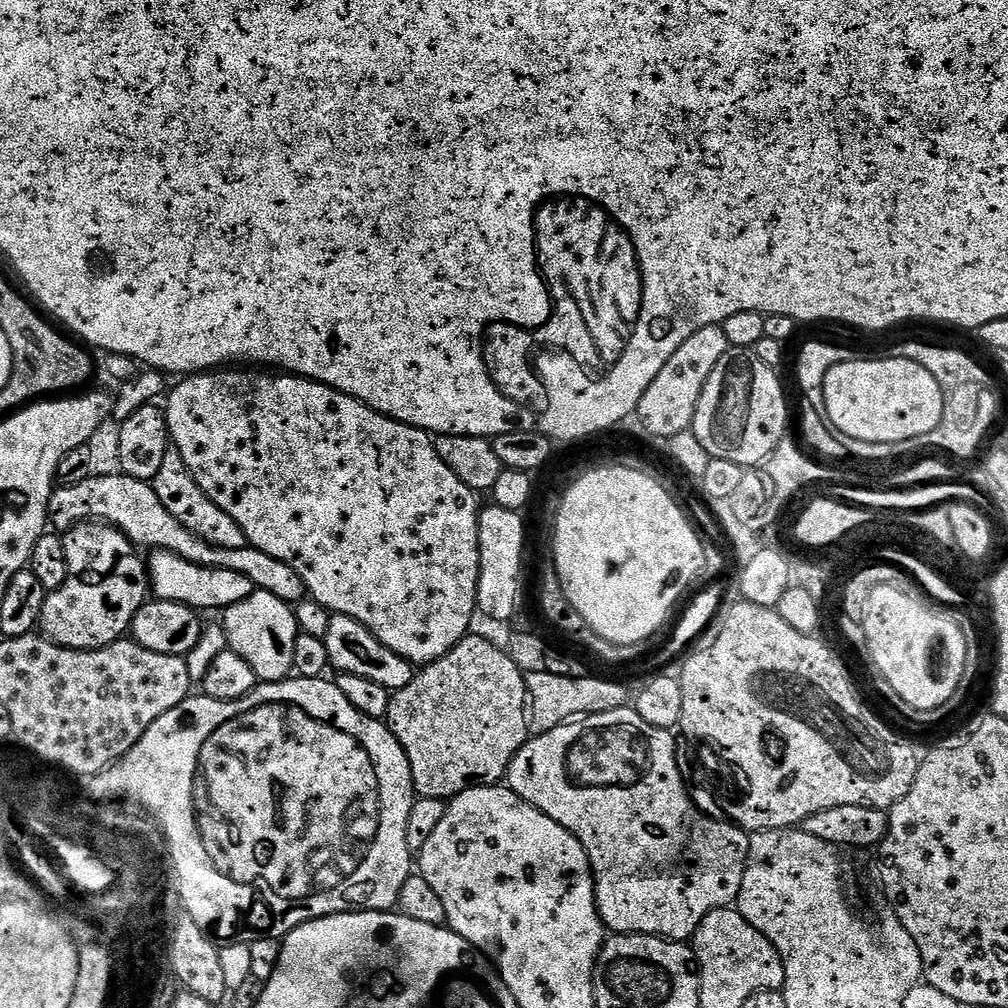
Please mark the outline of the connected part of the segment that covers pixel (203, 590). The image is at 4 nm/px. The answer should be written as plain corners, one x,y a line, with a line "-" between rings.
166,548
151,549
146,563
150,584
157,599
189,605
200,612
218,609
220,612
225,611
242,603
258,590
253,579
240,571
202,567
201,564
190,562
189,559
182,558
180,554

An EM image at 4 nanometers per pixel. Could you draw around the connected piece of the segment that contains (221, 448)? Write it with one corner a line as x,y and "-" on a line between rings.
209,370
207,372
185,375
181,380
184,381
173,392
171,389
167,393
166,401
168,400
168,404
166,403
166,407
164,408
164,416
168,420
168,435
171,443
182,454
182,460
186,462
186,466
190,470
194,482
198,482
198,486
202,486
204,493
219,508
226,510
226,514
230,514
230,518
234,518
234,522
238,522
238,526
242,526
244,539
251,547
270,554
270,558
278,558
282,562
286,562
293,569
302,573
307,585
308,582
311,585
312,592
310,594
317,603
328,609
332,614
349,616
358,622
362,622
362,626
370,629
378,638
378,642
382,642
382,646
394,650
394,654
398,654
403,660
407,660
413,666
433,664
438,658
450,654
450,650
454,650
460,640
469,635
471,619
478,611
478,601
480,598
480,513
482,511
482,504
476,501
479,500
477,493
466,487
462,482
462,478
458,478
458,474
454,474
454,470
450,470
450,466
446,466
446,462
442,462
442,458
438,456
435,439
429,433
423,432
422,429
415,428
409,424
398,422
389,416
384,416
378,410
374,410
370,406
363,404
358,398
354,398
350,394
342,394
330,386
320,384
317,380
307,380
305,376
273,374
268,370

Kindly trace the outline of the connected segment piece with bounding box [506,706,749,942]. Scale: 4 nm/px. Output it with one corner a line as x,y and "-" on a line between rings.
629,706
569,720
567,724
554,730
533,735
524,743
522,750
518,750
518,754
508,767
507,787
517,792
528,804
533,804
535,808
542,810
542,814
554,818
554,822
570,830
570,834
574,834
574,838
578,838
578,842
586,850
592,867
592,876
596,880
596,905
600,916
604,919
605,929
612,934
663,936
665,940
687,941
695,937
698,926
702,918
706,918
706,914
710,914
716,908
735,905
736,898
742,890
742,878
748,865
749,833
731,822
713,818
697,808
693,793
684,785
686,776
680,770
681,757
676,756
676,740
672,736
674,735
671,731
650,725
646,719
639,716
635,707

